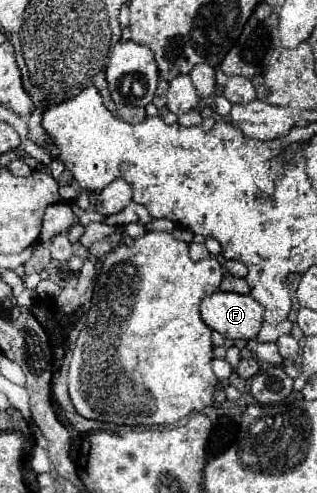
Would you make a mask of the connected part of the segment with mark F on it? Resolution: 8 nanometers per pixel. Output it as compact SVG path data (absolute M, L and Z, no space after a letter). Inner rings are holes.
M221 292L205 296L199 306L201 320L225 338L253 338L259 332L263 308L249 294Z

